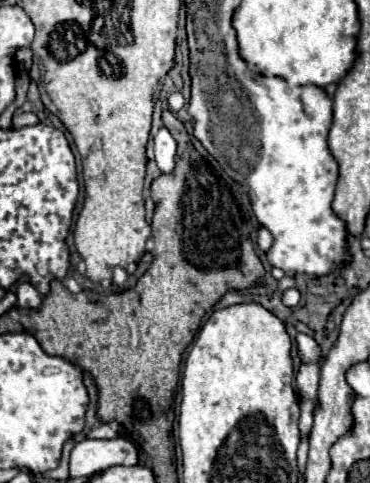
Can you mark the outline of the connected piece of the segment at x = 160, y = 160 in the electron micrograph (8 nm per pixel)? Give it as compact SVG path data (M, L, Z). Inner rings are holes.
M161 127L155 135L155 163L161 173L171 173L175 169L175 147L177 143L171 133Z

